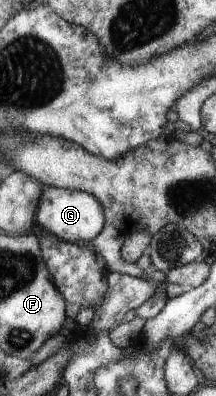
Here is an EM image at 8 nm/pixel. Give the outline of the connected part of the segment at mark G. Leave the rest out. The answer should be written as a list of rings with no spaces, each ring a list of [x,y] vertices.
[[[54,186],[44,187],[36,221],[46,231],[70,243],[94,239],[104,229],[106,224],[102,204],[95,196],[90,195],[88,192]]]

